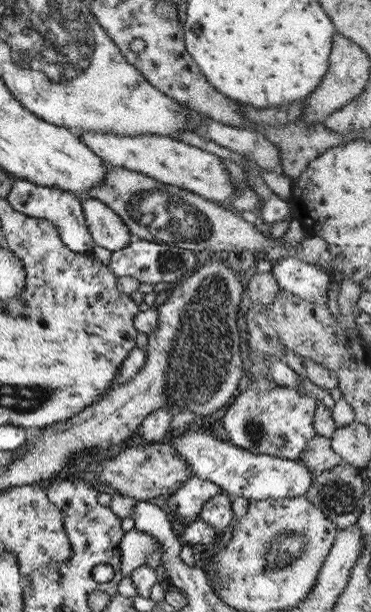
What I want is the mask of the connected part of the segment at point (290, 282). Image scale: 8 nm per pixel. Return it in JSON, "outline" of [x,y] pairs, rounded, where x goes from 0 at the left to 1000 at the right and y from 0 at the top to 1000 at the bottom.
{"outline":[[[792,417],[733,431],[728,446],[757,474],[844,495],[879,495],[879,475],[906,453],[852,431],[806,426]]]}

